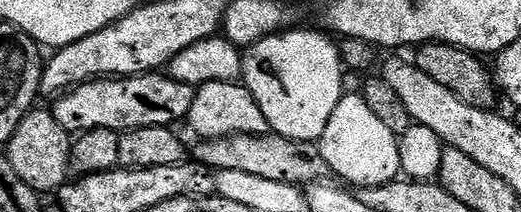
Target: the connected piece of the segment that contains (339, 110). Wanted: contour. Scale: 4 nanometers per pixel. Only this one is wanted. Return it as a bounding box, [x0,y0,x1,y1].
[319,94,401,188]

